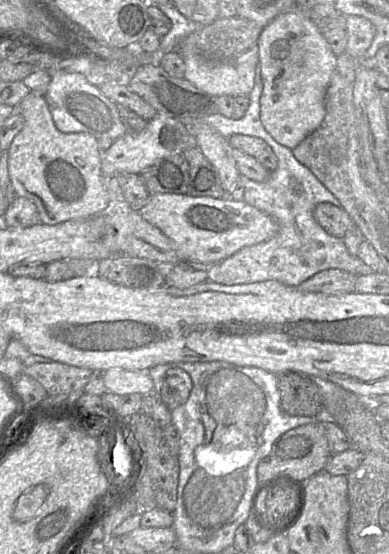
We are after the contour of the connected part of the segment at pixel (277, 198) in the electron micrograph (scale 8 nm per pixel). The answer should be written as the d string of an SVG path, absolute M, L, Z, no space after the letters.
M258 63L255 73L255 84L248 95L250 104L245 115L241 119L233 120L220 113L216 113L208 117L207 124L227 139L233 135L247 135L260 138L271 147L278 159L278 166L274 171L270 172L269 178L264 182L255 182L240 175L238 180L244 185L244 202L272 217L278 225L278 232L264 242L245 247L229 258L212 264L208 271L207 281L223 285L239 285L276 280L286 286L297 287L316 273L328 269L340 269L356 276L365 276L373 273L373 270L357 256L352 256L348 253L343 239L328 234L315 220L313 211L318 204L331 203L338 207L341 207L341 204L309 169L296 160L292 154L292 150L277 143L265 130L260 118L260 97L262 90L263 82Z

